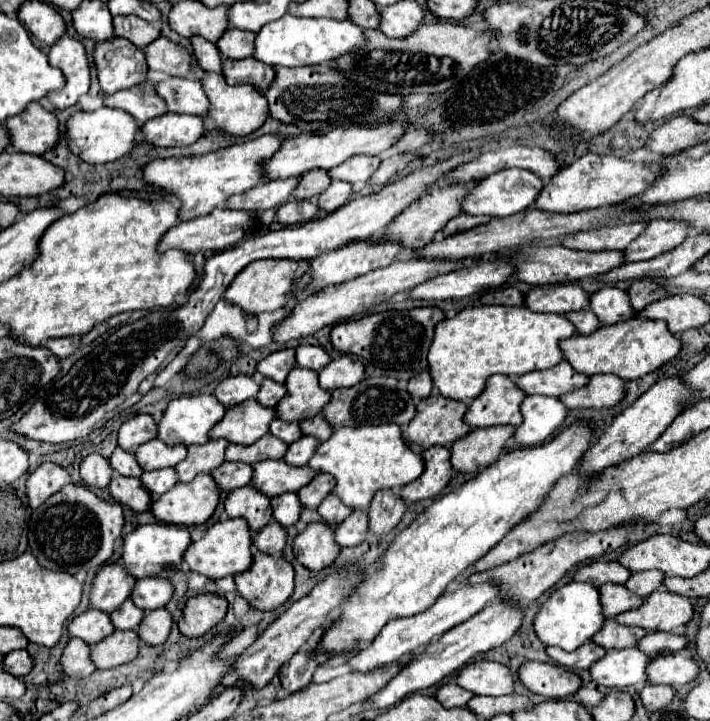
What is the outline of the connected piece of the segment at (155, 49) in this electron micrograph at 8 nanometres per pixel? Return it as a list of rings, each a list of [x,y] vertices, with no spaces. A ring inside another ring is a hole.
[[[158,37],[154,43],[144,47],[144,55],[146,55],[148,67],[152,71],[162,71],[162,73],[176,75],[176,77],[190,77],[192,75],[190,53],[184,47],[172,43],[170,39]],[[186,57],[188,57],[188,63],[186,63]]]

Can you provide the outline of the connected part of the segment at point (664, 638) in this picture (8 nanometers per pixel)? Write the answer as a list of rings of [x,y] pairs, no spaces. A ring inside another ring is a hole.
[[[652,631],[638,641],[638,647],[642,647],[640,651],[646,653],[650,659],[658,657],[660,653],[680,651],[680,649],[684,649],[684,645],[686,645],[686,637],[672,635],[672,633],[662,633],[662,631]]]

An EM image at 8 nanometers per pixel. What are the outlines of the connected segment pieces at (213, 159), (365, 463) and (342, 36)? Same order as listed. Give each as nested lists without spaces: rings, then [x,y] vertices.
[[[262,135],[258,139],[248,139],[248,141],[242,141],[242,143],[236,143],[236,145],[230,145],[230,147],[212,151],[212,153],[206,153],[206,155],[154,159],[154,161],[150,161],[144,167],[144,179],[148,183],[152,183],[152,185],[164,187],[164,189],[172,191],[174,195],[178,195],[178,199],[180,199],[180,219],[196,219],[196,217],[212,213],[212,209],[216,209],[218,205],[226,203],[232,195],[244,193],[244,191],[256,187],[260,181],[264,181],[266,179],[264,165],[266,165],[268,159],[274,157],[274,153],[280,149],[284,139],[288,139],[288,137],[282,137],[282,135]]]
[[[398,425],[334,429],[332,437],[318,445],[308,467],[320,473],[330,473],[336,479],[332,495],[336,495],[346,507],[364,511],[368,509],[376,491],[404,487],[418,479],[424,469],[422,457],[402,441]]]
[[[284,15],[278,21],[266,23],[256,35],[254,59],[268,65],[284,65],[284,67],[300,67],[300,65],[318,65],[328,63],[342,53],[358,49],[364,41],[364,29],[354,27],[352,21],[336,21],[336,19],[306,19]]]

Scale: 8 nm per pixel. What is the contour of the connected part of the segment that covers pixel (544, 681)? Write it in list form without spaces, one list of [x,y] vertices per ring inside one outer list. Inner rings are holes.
[[[526,661],[518,669],[518,679],[528,691],[550,699],[574,695],[580,687],[580,677],[576,673],[552,663]]]

